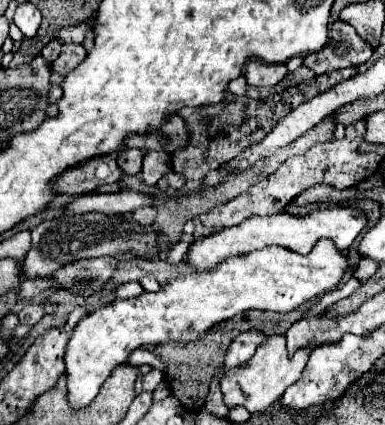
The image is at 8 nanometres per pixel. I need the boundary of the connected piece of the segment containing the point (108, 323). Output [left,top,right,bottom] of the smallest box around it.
[64,239,346,409]

